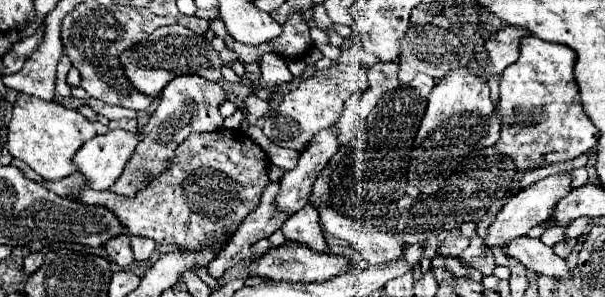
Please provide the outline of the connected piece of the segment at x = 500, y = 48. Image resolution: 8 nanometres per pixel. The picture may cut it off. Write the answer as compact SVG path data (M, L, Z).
M517 26L501 28L499 34L493 40L487 40L489 58L493 62L489 72L485 72L485 68L479 66L479 62L475 58L469 62L469 66L473 66L473 70L477 70L483 78L487 78L487 74L501 74L507 66L517 62L517 58L519 58L519 42L521 42L523 36L529 36L529 34L531 32L527 28L517 28Z

